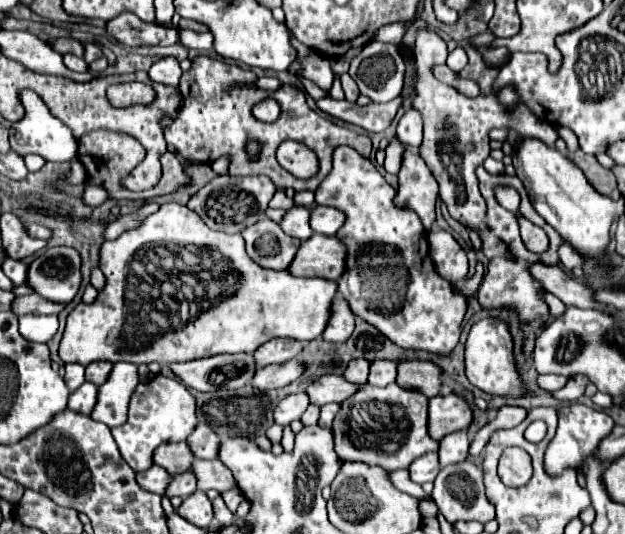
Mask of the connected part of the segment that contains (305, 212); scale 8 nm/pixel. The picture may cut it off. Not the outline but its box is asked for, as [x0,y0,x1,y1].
[280,206,314,240]

